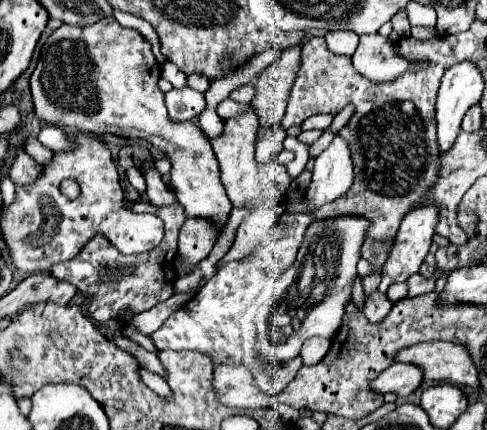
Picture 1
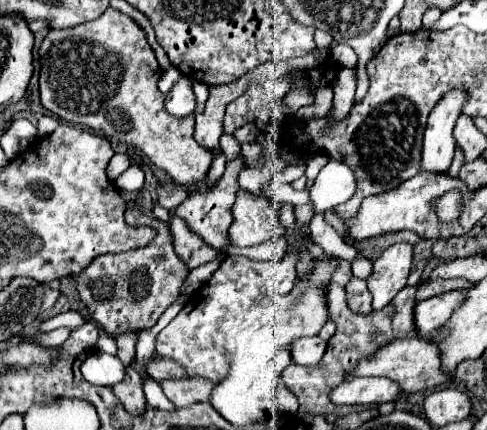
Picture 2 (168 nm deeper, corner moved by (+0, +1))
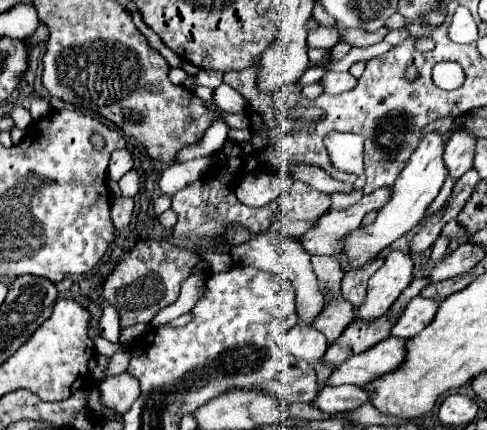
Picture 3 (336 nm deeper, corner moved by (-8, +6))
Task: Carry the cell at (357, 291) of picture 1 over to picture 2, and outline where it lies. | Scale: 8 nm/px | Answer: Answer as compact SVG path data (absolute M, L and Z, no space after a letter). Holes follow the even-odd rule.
M358 253L358 257L352 263L352 275L354 277L360 277L360 279L366 279L370 273L372 273L372 261L368 261L366 257L362 257Z

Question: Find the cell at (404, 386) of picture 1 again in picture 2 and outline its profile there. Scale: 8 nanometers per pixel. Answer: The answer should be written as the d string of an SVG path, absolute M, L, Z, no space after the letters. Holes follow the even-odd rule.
M356 377L340 383L332 391L332 403L386 403L402 395L400 385L384 377Z

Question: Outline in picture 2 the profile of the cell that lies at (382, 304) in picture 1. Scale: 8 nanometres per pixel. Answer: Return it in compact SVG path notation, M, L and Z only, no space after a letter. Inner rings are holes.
M352 277L350 283L346 285L346 299L348 299L348 307L354 313L360 313L360 315L372 313L372 295L366 287L366 281Z

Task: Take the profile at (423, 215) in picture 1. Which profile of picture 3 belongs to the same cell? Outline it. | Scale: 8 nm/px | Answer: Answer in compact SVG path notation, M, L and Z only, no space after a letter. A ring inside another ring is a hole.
M400 250L390 252L384 266L368 280L368 294L364 304L358 308L358 318L364 322L380 318L412 282L412 270L414 262L410 254Z

